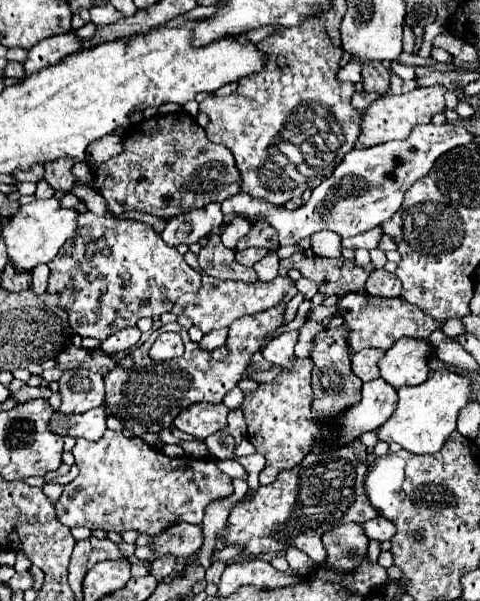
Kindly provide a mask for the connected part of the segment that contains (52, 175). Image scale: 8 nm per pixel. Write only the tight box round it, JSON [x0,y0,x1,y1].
[43,158,83,192]

